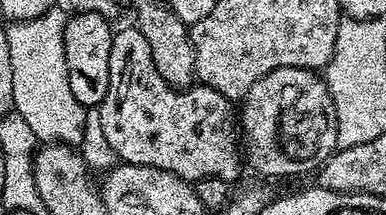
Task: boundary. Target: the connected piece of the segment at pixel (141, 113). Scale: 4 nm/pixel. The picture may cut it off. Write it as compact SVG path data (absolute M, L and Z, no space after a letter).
M134 26L124 30L116 29L111 35L111 51L109 52L109 92L97 107L100 114L100 126L109 146L120 163L128 162L134 166L161 168L165 172L173 172L179 178L196 184L202 178L217 177L230 184L235 184L239 173L245 170L245 162L241 157L241 138L237 133L237 118L231 115L232 103L221 92L203 86L203 102L197 95L187 90L177 90L165 80L161 80L161 72L157 72L157 64L153 64L153 52L149 52L149 44L145 36Z

